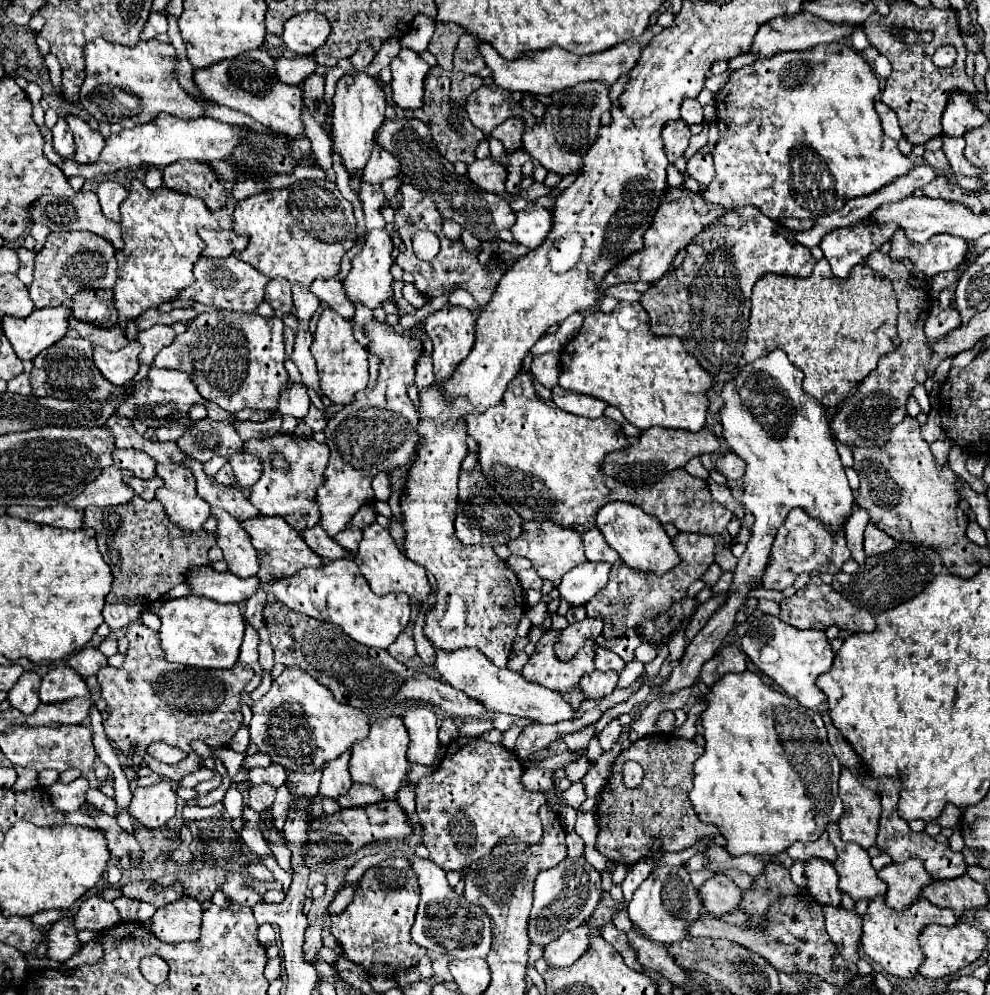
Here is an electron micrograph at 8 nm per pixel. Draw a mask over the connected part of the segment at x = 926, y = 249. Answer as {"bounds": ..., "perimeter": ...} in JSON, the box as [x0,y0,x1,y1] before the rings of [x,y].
{"bounds":[890,230,968,278],"perimeter":[[[900,230],[894,232],[890,244],[892,260],[902,262],[902,258],[908,258],[912,266],[926,278],[934,278],[936,274],[946,270],[956,270],[968,252],[968,242],[958,240],[954,236],[932,236],[930,242],[924,246],[908,246],[910,240]]]}

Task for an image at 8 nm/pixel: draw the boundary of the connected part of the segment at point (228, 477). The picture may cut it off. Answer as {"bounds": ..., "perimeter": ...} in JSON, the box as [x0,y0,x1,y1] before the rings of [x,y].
{"bounds":[216,464,236,486],"perimeter":[[[224,464],[218,474],[216,474],[216,480],[224,486],[234,486],[236,484],[236,476],[234,476],[234,470],[230,468],[230,464]]]}

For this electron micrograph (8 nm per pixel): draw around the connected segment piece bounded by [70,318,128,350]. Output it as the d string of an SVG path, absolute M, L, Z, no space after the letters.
M70 320L70 328L78 330L78 334L90 340L94 346L102 346L106 350L120 350L128 344L128 336L120 326L114 328L94 328L92 324L82 324L78 320Z

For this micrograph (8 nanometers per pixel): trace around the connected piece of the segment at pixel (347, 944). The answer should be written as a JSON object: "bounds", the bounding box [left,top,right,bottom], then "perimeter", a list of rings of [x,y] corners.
{"bounds":[330,858,426,976],"perimeter":[[[386,858],[368,868],[352,896],[352,902],[340,914],[330,916],[330,934],[338,940],[342,956],[362,966],[370,976],[388,974],[394,976],[408,968],[414,968],[426,954],[426,948],[414,944],[410,928],[418,908],[418,878],[406,858]]]}

